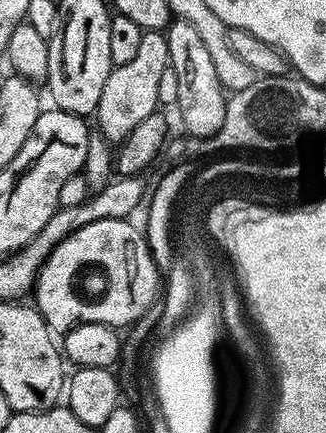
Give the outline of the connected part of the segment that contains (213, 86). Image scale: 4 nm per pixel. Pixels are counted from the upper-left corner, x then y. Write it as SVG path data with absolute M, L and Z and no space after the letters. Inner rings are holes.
M175 18L166 31L169 44L169 60L173 72L177 72L177 111L183 126L195 137L202 140L217 133L225 120L228 95L221 80L217 80L217 68L213 68L213 59L201 41L199 34L189 24L189 20Z

